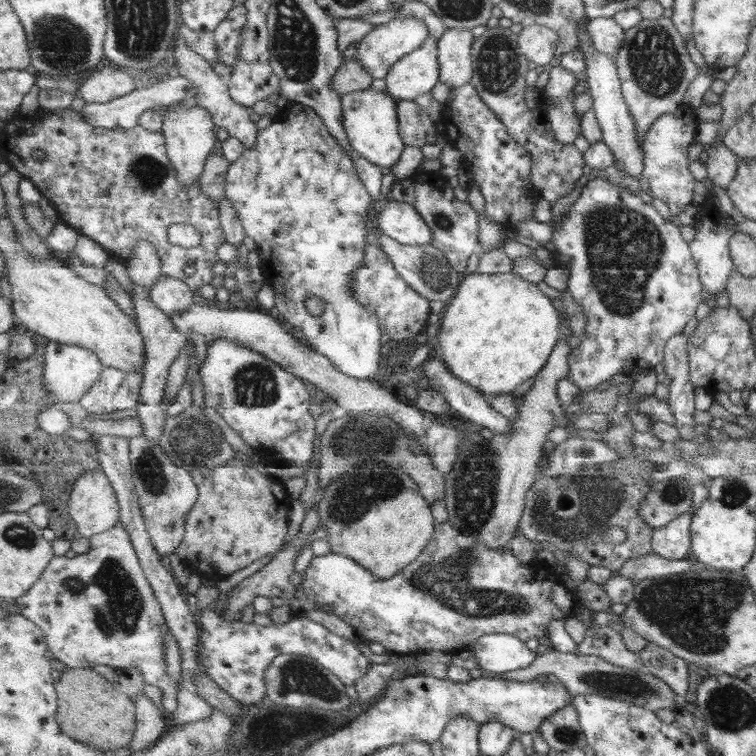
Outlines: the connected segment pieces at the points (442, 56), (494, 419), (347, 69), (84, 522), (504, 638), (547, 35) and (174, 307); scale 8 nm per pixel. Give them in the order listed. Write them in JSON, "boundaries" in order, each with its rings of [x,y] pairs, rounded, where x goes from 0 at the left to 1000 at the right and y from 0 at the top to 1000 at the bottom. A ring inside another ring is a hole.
{"boundaries":[[[[593,38],[579,53],[582,108],[595,115],[612,114],[624,99],[622,62],[626,57],[622,40]]],[[[565,475],[562,480],[560,497],[565,499],[567,511],[582,519],[614,557],[644,566],[651,575],[672,571],[675,557],[642,533],[638,520],[602,497],[586,475]]],[[[471,75],[456,81],[442,101],[442,115],[446,123],[455,126],[484,119],[493,111],[493,103],[488,94],[476,83]]],[[[135,620],[115,623],[104,631],[91,657],[91,684],[102,694],[104,706],[115,712],[142,704],[160,692],[160,668],[155,652]]],[[[639,839],[619,857],[626,861],[631,882],[647,892],[697,884],[710,866],[675,839]]],[[[701,33],[692,36],[684,45],[684,58],[680,63],[700,82],[724,89],[726,79],[734,71],[737,56],[739,56],[737,44],[731,44],[722,36]]],[[[217,361],[208,376],[198,380],[200,394],[225,421],[233,413],[249,413],[258,402],[255,389],[254,381],[246,373]]]]}

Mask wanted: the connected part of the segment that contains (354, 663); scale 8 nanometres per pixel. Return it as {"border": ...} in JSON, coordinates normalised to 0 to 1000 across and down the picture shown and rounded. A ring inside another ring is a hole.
{"border":[[[274,804],[266,811],[265,833],[267,858],[262,868],[263,876],[272,892],[321,934],[340,931],[354,921],[349,898],[352,885],[360,880],[362,870],[374,865],[398,865],[415,870],[426,882],[439,886],[451,902],[467,907],[493,878],[485,868],[480,868],[471,847],[446,841],[422,820],[411,820],[403,813],[370,827],[345,828],[316,820],[303,823],[287,807]]]}

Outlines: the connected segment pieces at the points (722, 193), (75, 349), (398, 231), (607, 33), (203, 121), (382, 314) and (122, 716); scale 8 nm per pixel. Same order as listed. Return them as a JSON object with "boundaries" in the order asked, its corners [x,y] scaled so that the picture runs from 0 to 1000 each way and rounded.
{"boundaries":[[[[952,246],[943,247],[943,255],[938,254],[935,263],[921,272],[919,295],[917,298],[919,311],[910,321],[914,341],[922,356],[923,370],[927,374],[931,392],[940,401],[954,386],[960,384],[960,373],[971,354],[964,339],[964,317],[972,310],[976,296],[985,290],[970,272],[962,253]]],[[[66,451],[61,458],[57,488],[58,511],[75,536],[78,532],[106,532],[118,515],[132,503],[138,480],[126,466],[112,459]]],[[[513,265],[499,284],[508,310],[538,325],[573,324],[573,306],[552,276],[540,267]]],[[[784,24],[776,29],[776,44],[782,60],[792,69],[811,74],[821,56],[827,42],[808,24]]],[[[243,138],[226,140],[216,146],[217,148],[217,177],[220,192],[222,193],[222,208],[234,224],[235,239],[243,246],[254,246],[270,229],[275,206],[290,197],[291,189],[287,185],[287,167],[282,161],[280,153],[271,142],[259,139],[246,143]]],[[[493,323],[485,325],[480,349],[466,365],[466,384],[474,398],[499,417],[507,442],[520,450],[538,452],[541,448],[553,447],[560,431],[569,427],[569,397],[541,378],[515,344],[513,336]]],[[[89,884],[75,893],[77,942],[81,966],[102,981],[128,992],[157,992],[172,987],[181,964],[179,925],[120,884]]]]}

